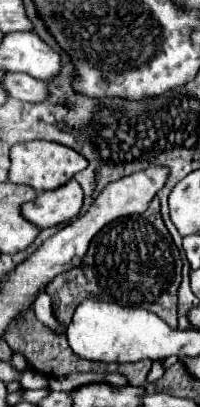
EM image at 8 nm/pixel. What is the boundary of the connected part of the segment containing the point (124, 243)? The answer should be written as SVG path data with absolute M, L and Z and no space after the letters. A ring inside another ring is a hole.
M153 198L143 214L123 216L93 236L81 264L55 276L47 284L47 294L53 300L53 314L61 326L67 326L75 308L83 300L103 300L123 306L145 308L159 314L161 320L177 328L177 290L181 284L181 256L163 224L159 198ZM147 274L147 286L143 276Z

